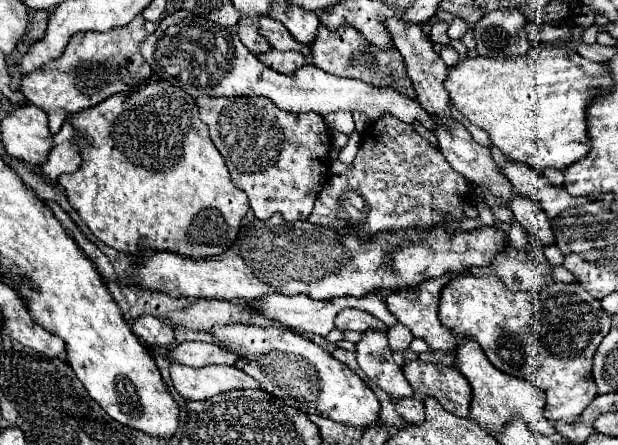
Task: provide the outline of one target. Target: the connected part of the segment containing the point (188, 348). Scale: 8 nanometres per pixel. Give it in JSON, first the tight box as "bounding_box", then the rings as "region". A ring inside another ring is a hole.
{"bounding_box":[166,342,238,366],"region":[[[180,342],[176,348],[168,350],[166,358],[170,362],[180,362],[186,366],[208,366],[208,364],[234,364],[238,358],[236,354],[226,352],[218,344],[206,344],[206,342]]]}

